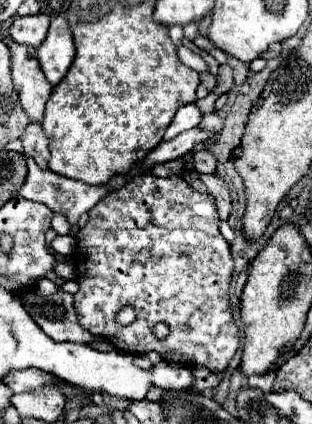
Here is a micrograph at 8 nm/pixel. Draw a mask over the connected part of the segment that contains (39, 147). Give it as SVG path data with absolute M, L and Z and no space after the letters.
M29 122L23 136L21 136L21 142L23 142L23 148L25 148L25 154L29 154L31 158L35 158L35 162L43 168L47 168L47 158L49 158L49 150L47 150L47 144L49 144L49 138L47 134L43 132L43 126L37 124L37 122Z

